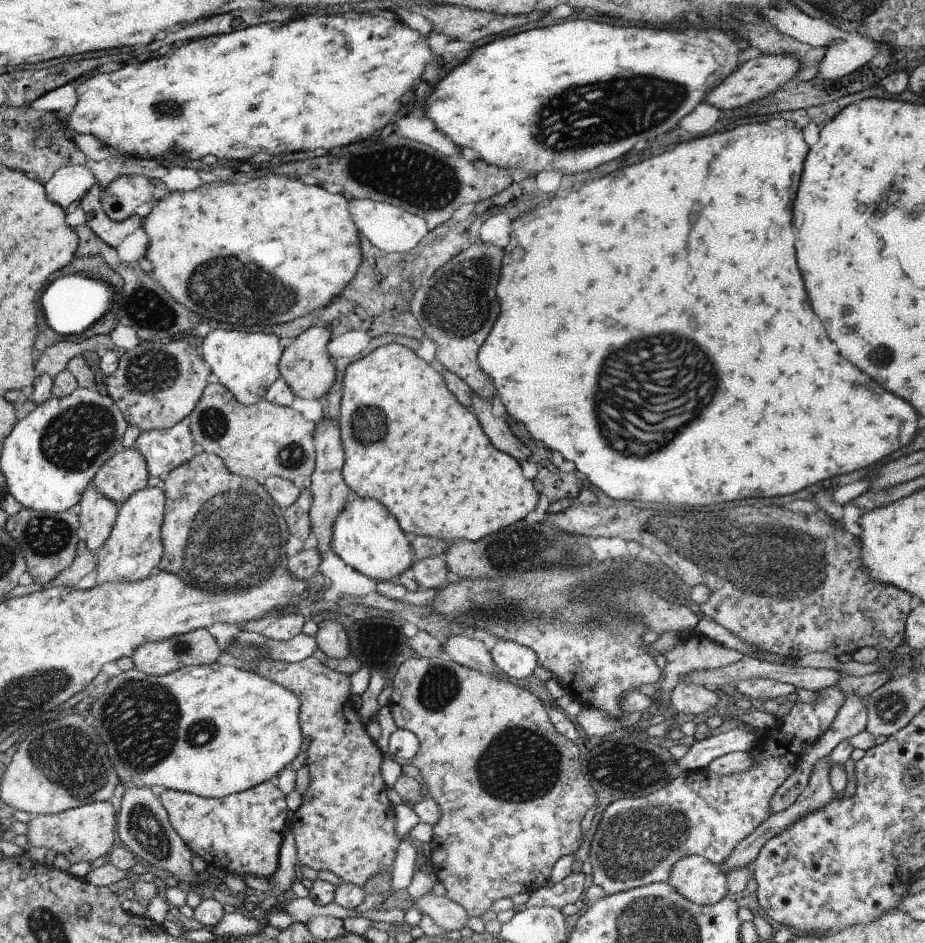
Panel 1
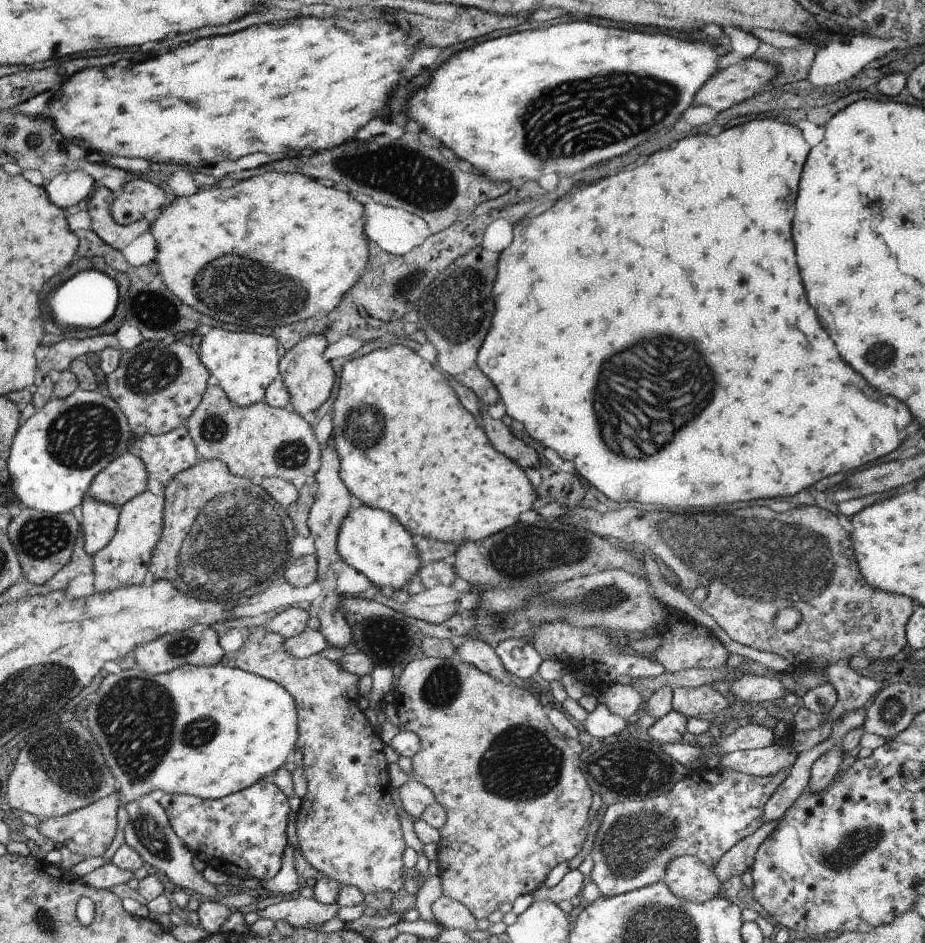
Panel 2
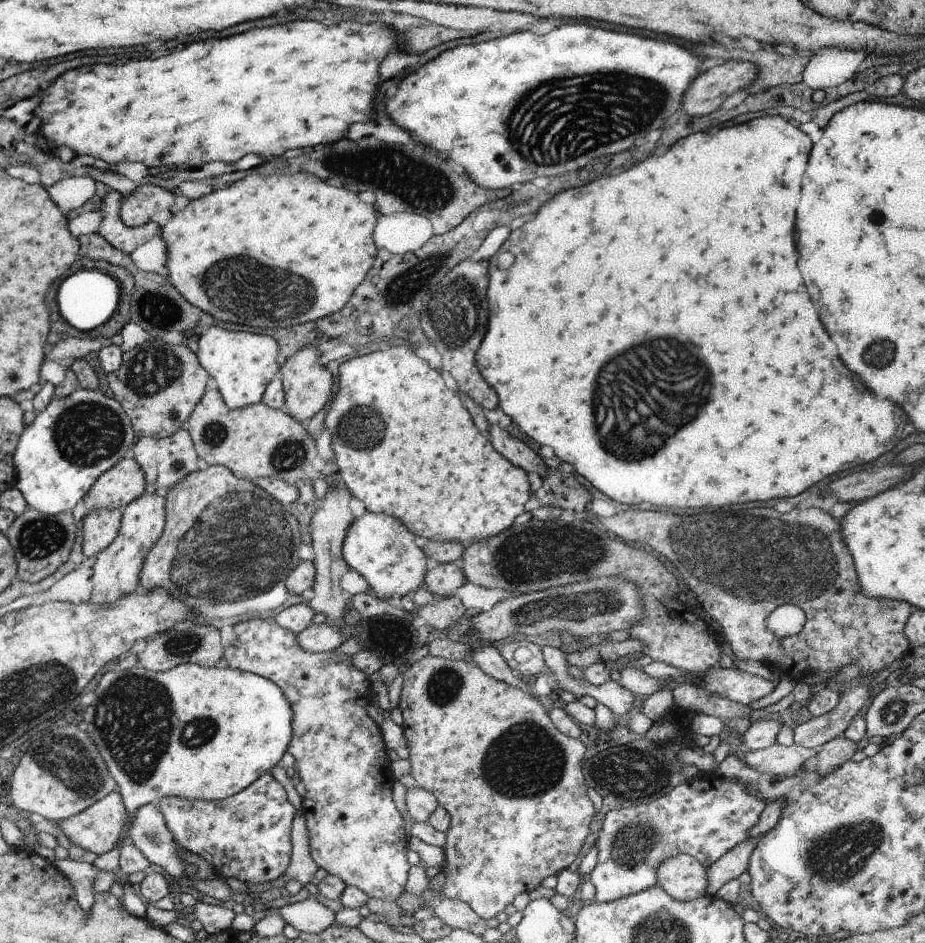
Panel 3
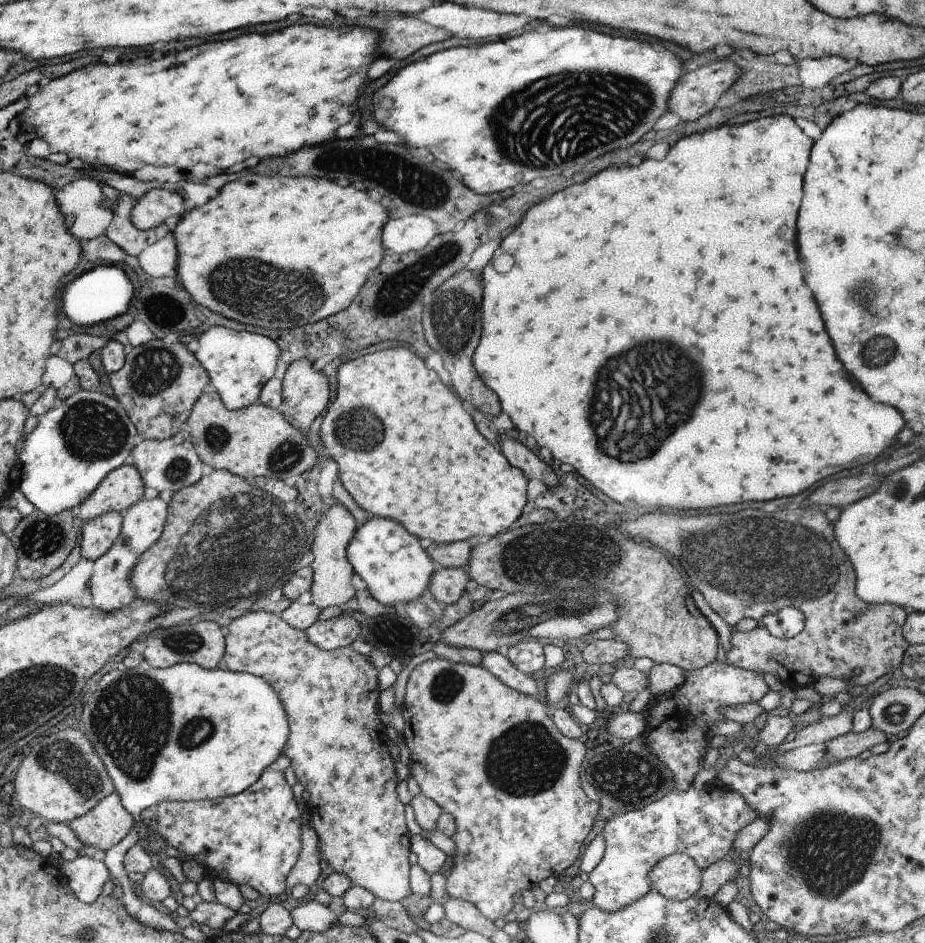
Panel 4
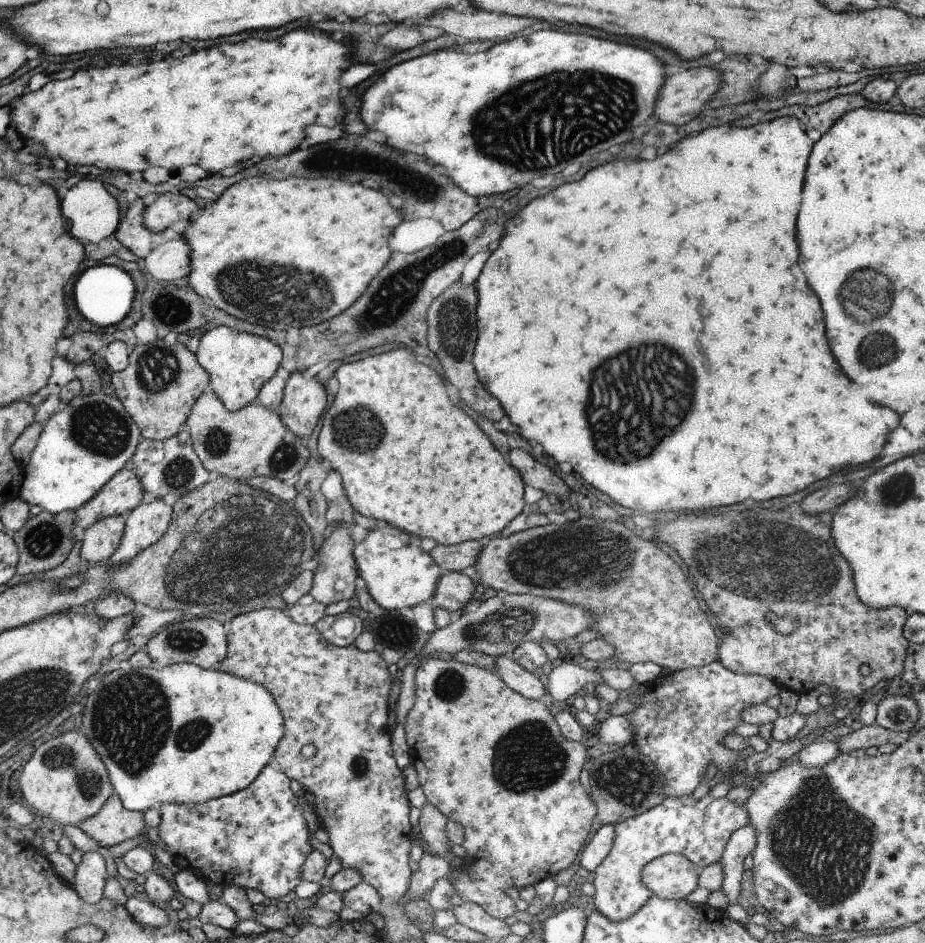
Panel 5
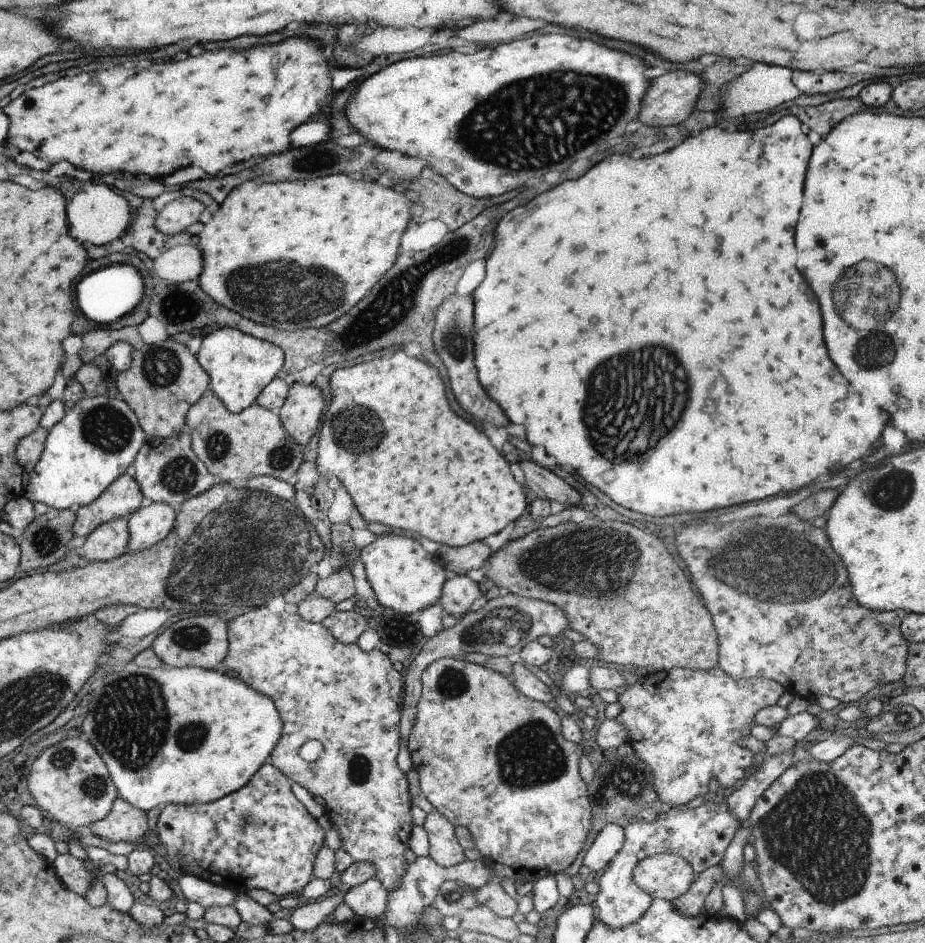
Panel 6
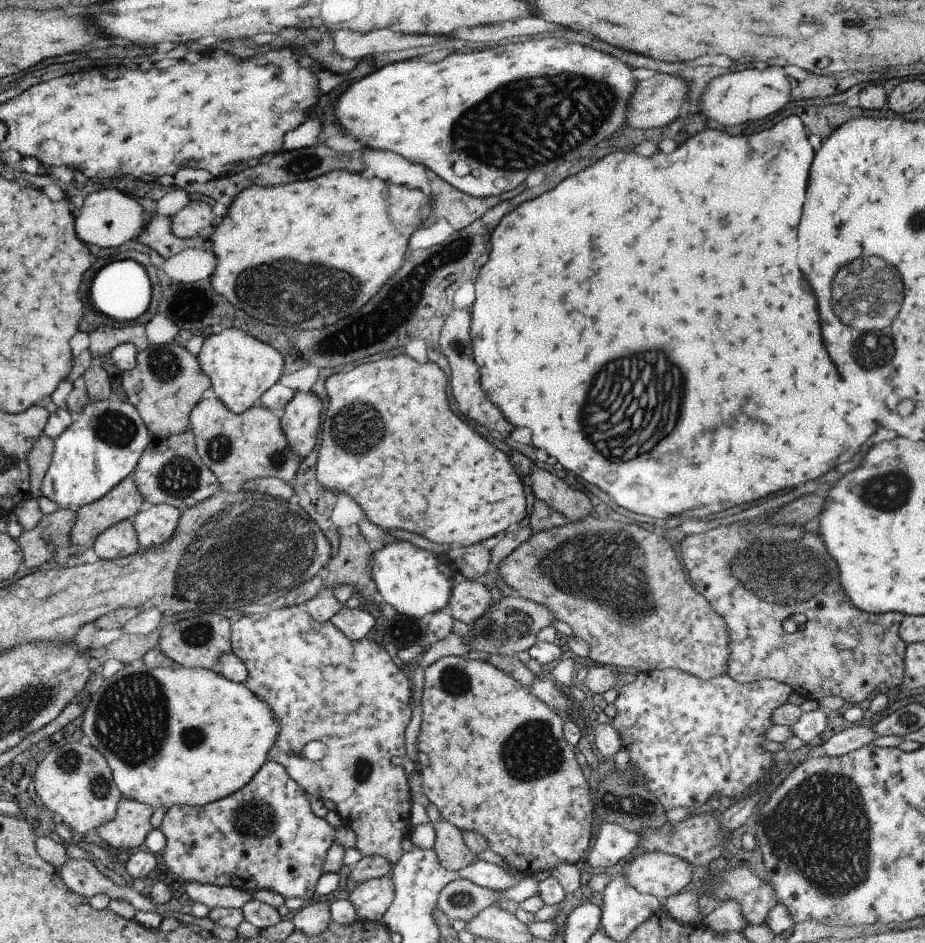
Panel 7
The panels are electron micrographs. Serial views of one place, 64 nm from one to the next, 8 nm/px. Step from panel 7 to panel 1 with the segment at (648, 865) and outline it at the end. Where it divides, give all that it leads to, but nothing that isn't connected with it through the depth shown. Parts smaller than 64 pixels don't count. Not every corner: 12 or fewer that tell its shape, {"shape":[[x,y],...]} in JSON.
{"shape":[[703,856],[675,862],[667,882],[697,906],[729,894],[727,874]]}

